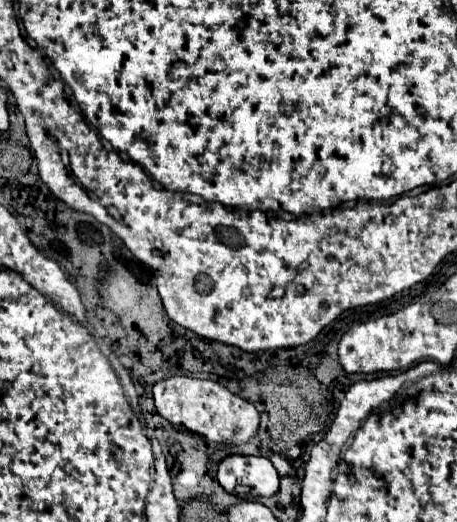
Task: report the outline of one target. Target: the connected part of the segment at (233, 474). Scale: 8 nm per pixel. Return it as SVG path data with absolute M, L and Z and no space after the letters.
M225 456L219 462L217 480L231 494L235 494L235 486L247 486L249 496L273 496L279 490L277 470L263 456Z

